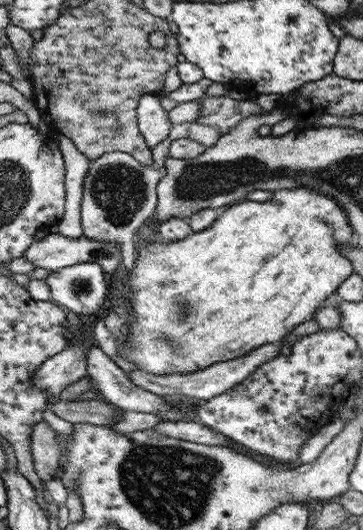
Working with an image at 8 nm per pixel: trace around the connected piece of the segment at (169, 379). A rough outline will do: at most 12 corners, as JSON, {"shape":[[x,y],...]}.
{"shape":[[313,318],[284,339],[192,373],[139,369],[130,381],[153,394],[207,400],[318,332]]}

